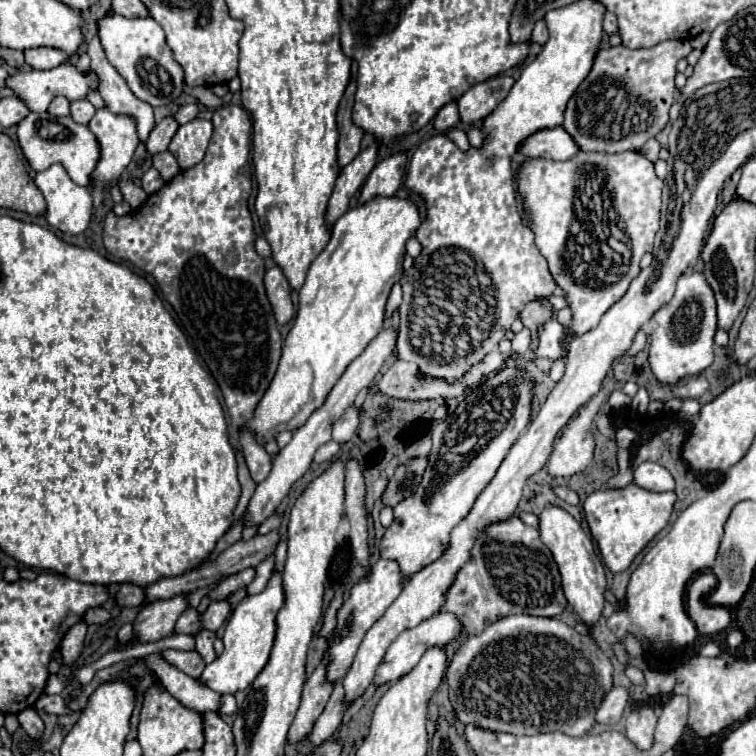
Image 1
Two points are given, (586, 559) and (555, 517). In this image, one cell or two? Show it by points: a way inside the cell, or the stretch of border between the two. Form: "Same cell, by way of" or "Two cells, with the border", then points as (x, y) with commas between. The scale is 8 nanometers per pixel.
Same cell, by way of (570, 536)

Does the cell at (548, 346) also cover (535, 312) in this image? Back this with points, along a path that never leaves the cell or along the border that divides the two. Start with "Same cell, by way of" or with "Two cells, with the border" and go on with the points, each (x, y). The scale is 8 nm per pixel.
Two cells, with the border (536, 340), (538, 327), (546, 323), (546, 321), (549, 321), (552, 317), (554, 317)

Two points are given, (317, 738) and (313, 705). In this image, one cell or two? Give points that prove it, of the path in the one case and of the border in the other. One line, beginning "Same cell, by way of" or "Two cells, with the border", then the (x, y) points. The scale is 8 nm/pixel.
Two cells, with the border (307, 740), (314, 728), (314, 723), (324, 712), (334, 685)

